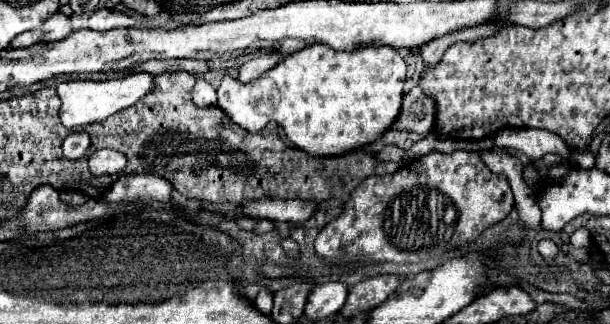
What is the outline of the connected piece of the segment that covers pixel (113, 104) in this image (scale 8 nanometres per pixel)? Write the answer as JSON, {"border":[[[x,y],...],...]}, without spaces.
{"border":[[[136,72],[136,74],[120,76],[114,80],[106,80],[106,82],[62,82],[56,86],[62,100],[60,120],[66,128],[102,122],[108,116],[116,114],[118,110],[124,110],[132,106],[134,102],[138,102],[140,98],[144,98],[152,90],[152,82],[154,82],[154,76],[148,72]]]}

